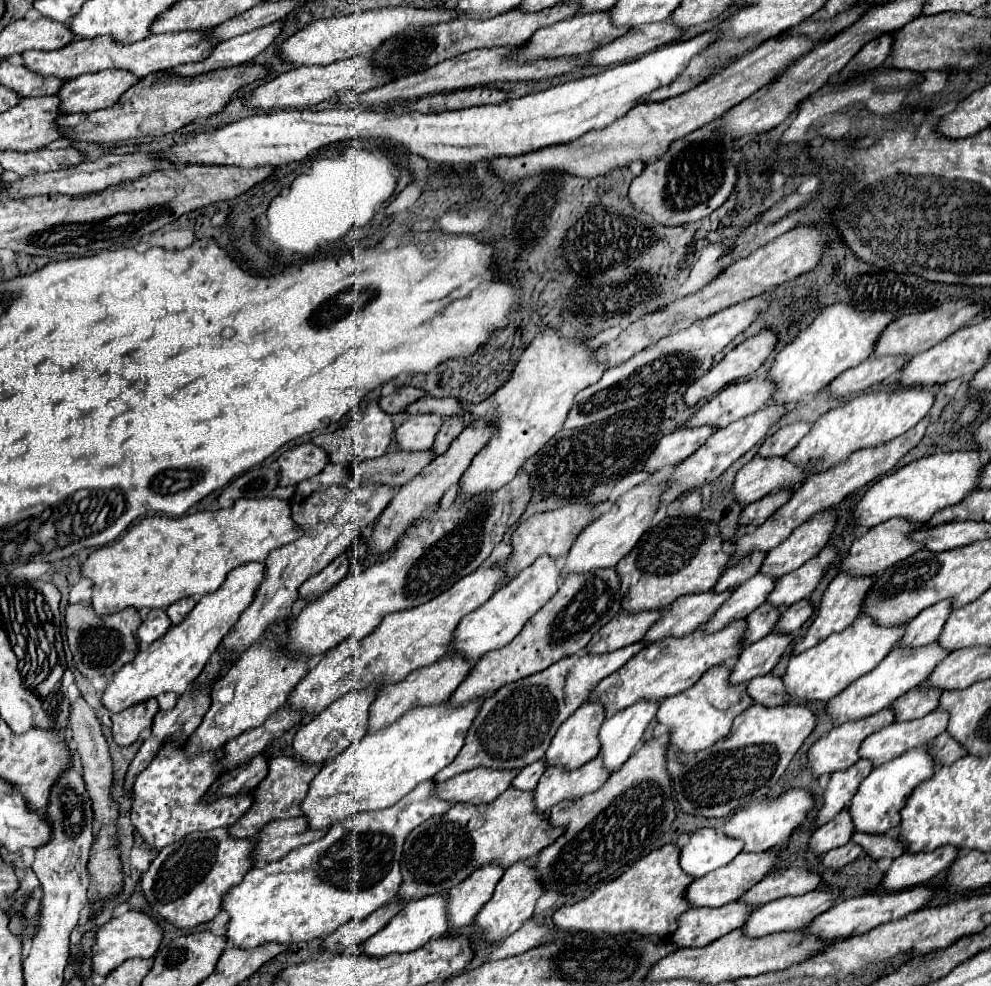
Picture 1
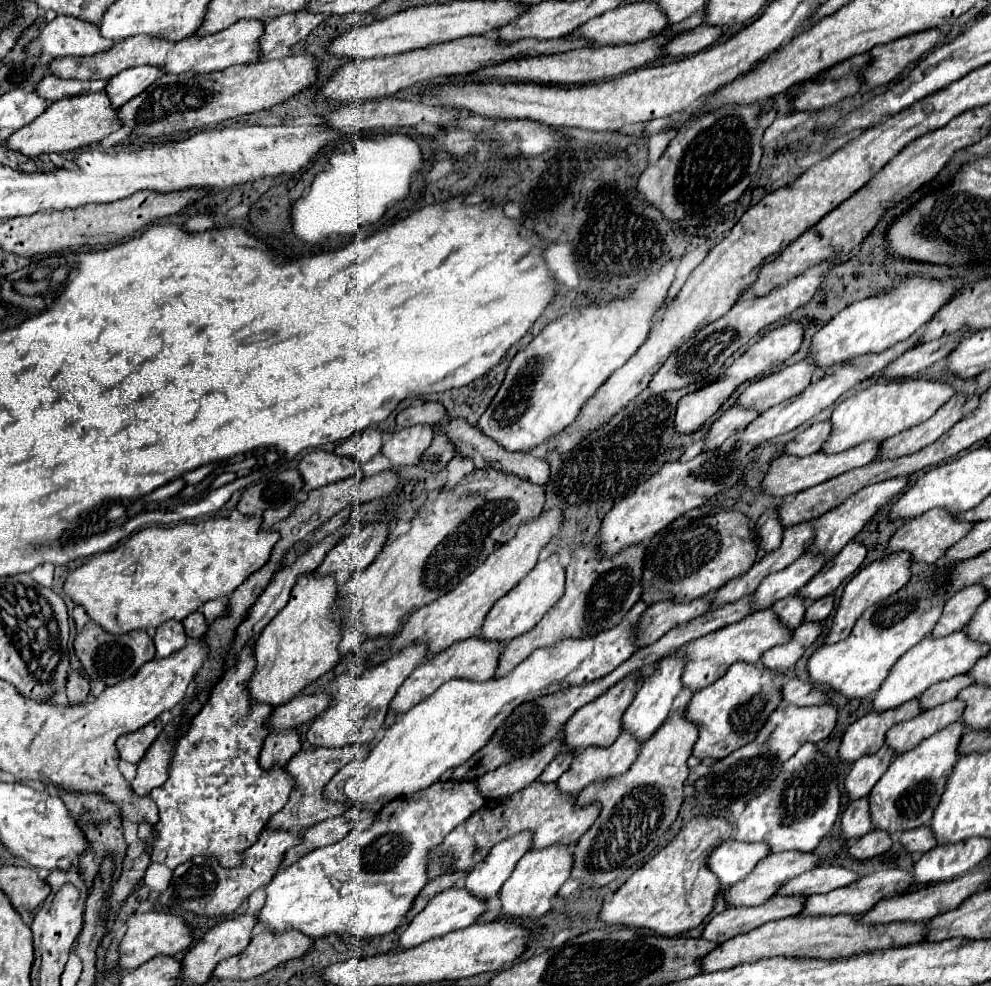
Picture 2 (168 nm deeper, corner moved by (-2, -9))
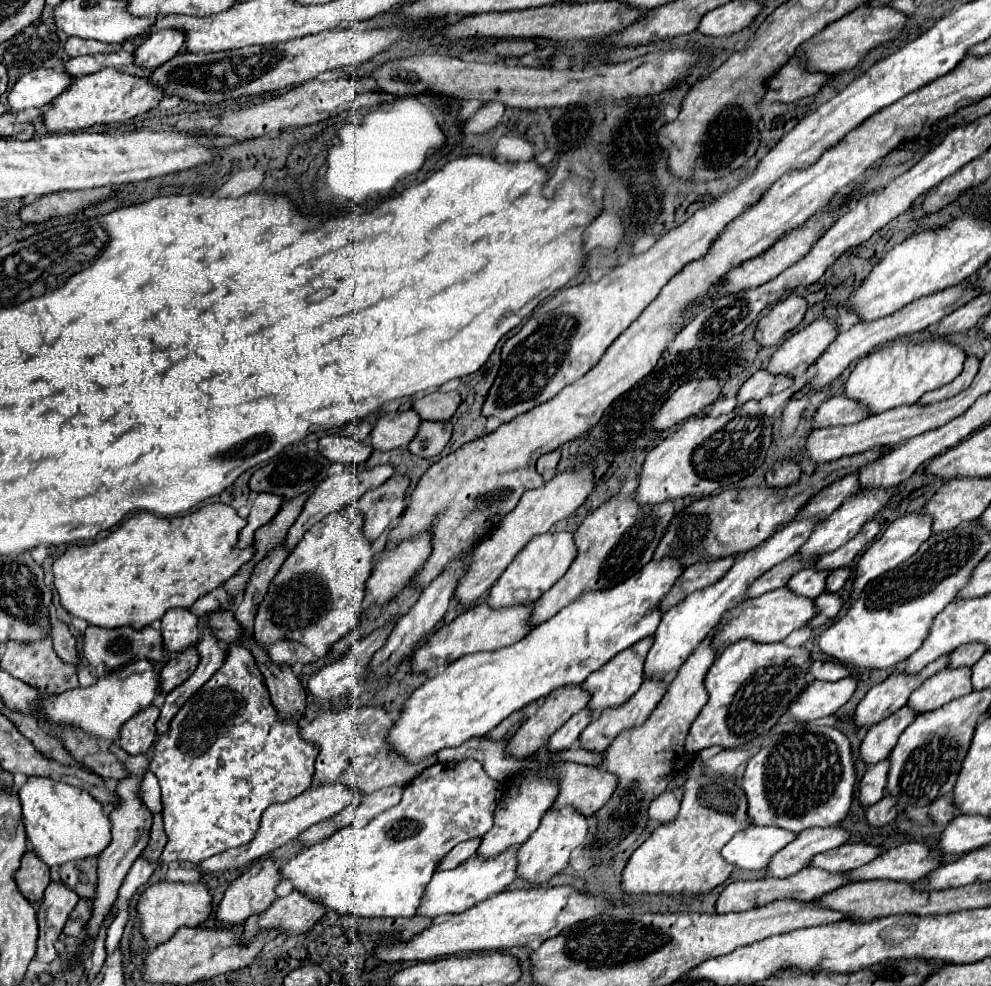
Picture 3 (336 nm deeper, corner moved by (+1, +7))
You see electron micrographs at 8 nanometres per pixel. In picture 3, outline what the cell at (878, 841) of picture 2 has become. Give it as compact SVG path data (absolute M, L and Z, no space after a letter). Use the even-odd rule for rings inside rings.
M888 794L866 810L866 820L868 820L868 824L872 824L872 826L886 826L886 824L890 824L896 816L898 816L896 798L894 798L894 796L888 796Z

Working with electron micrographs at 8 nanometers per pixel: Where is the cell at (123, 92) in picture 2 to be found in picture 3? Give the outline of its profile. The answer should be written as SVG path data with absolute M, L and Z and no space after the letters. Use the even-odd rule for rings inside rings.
M164 28L164 32L152 32L152 36L148 36L146 42L134 50L136 64L158 68L160 64L176 56L182 46L184 46L184 32L180 32L178 28L176 30Z

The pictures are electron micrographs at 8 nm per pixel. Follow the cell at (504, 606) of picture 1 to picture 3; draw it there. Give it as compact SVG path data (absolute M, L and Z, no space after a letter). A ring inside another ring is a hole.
M554 532L554 534L538 534L534 536L512 560L512 564L504 570L498 582L492 586L488 604L492 608L502 606L518 606L518 604L534 604L546 590L550 590L570 568L578 554L572 532Z

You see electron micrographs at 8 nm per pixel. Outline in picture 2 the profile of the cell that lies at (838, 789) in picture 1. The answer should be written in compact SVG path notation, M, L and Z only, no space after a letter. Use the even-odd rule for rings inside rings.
M883 746L879 752L871 754L871 756L859 758L853 764L849 776L845 778L845 792L847 792L849 800L867 796L871 792L871 788L877 784L877 780L889 768L891 758L893 758L893 752L887 746Z

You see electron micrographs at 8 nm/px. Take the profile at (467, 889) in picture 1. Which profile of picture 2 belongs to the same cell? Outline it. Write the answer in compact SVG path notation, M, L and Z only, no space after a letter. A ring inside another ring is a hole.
M521 832L493 846L487 858L481 860L467 876L465 888L473 896L479 896L481 900L495 898L499 894L499 888L511 876L519 858L529 850L529 844L531 844L531 834Z

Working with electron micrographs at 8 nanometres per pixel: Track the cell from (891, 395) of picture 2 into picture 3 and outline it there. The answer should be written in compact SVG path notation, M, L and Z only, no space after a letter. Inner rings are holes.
M932 338L924 342L894 340L892 344L886 344L858 360L846 382L844 394L864 404L872 414L880 414L902 404L916 404L922 394L954 380L962 372L964 360L966 352L944 338Z

